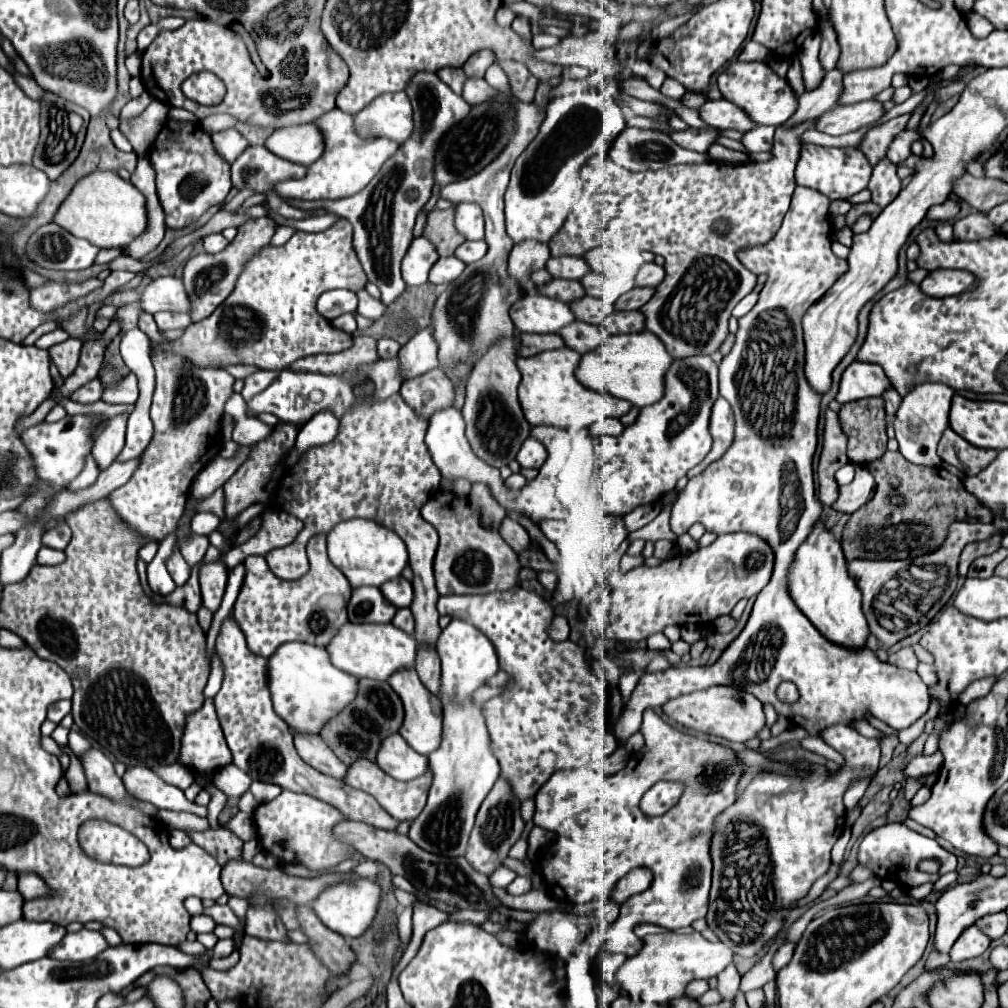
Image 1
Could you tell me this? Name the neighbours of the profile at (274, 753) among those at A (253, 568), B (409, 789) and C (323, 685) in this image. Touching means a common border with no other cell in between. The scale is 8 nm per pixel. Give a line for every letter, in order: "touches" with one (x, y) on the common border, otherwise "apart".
A: touches (245, 638)
B: touches (374, 798)
C: touches (271, 700)

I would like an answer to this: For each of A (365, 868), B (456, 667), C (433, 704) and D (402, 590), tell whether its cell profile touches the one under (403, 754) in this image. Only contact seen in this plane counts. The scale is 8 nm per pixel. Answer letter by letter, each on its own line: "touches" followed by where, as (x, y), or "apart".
A: apart
B: touches (428, 762)
C: touches (410, 745)
D: apart

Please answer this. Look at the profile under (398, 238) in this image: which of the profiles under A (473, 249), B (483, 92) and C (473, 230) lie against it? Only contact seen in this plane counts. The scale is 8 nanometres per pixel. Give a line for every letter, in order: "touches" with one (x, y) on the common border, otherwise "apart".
A: apart
B: touches (465, 100)
C: apart

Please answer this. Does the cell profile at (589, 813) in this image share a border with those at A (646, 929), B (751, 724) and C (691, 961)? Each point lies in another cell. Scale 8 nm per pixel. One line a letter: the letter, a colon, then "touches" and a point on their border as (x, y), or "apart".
A: touches (650, 922)
B: touches (695, 733)
C: touches (638, 951)

